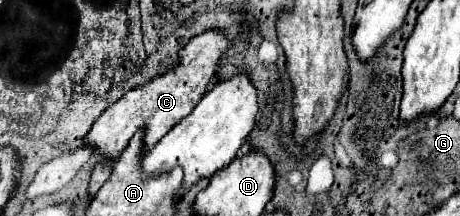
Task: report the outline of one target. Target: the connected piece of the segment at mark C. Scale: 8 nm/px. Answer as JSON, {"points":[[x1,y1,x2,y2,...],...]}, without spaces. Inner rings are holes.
{"points":[[207,30,199,36,193,36,179,52,179,64,149,80,147,84,125,92,115,104,111,104,93,124,91,132,85,136,85,144,91,144,95,150,101,150,101,160,119,158,123,148,129,144,139,126,145,128,145,150,151,150,181,118,191,114,207,92,209,82,215,76,217,62,229,48,229,38,223,30]]}

